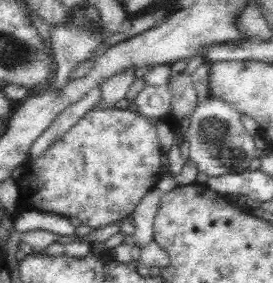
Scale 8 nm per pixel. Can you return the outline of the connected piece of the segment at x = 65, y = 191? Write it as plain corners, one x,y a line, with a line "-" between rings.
129,109
94,110
80,118
41,157
25,166
17,182
18,203
22,210
36,209
66,218
75,216
93,229
108,226
132,213
144,195
156,186
164,173
162,155
156,127
148,119

